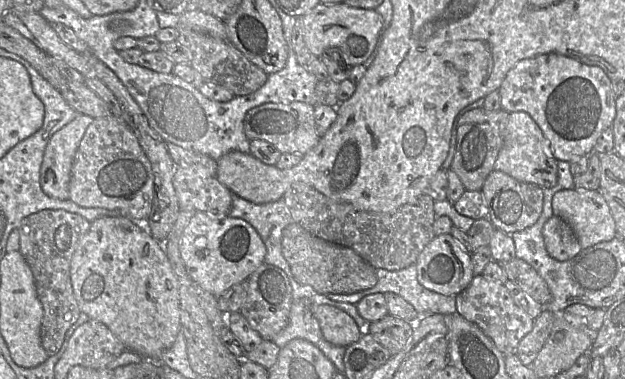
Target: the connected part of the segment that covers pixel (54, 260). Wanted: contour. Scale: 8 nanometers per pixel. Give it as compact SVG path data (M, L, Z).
M45 209L25 217L18 227L19 252L32 270L37 295L44 310L41 342L48 356L58 353L68 329L76 323L81 313L73 292L70 264L79 241L88 232L90 225L91 222L79 214L61 209Z

